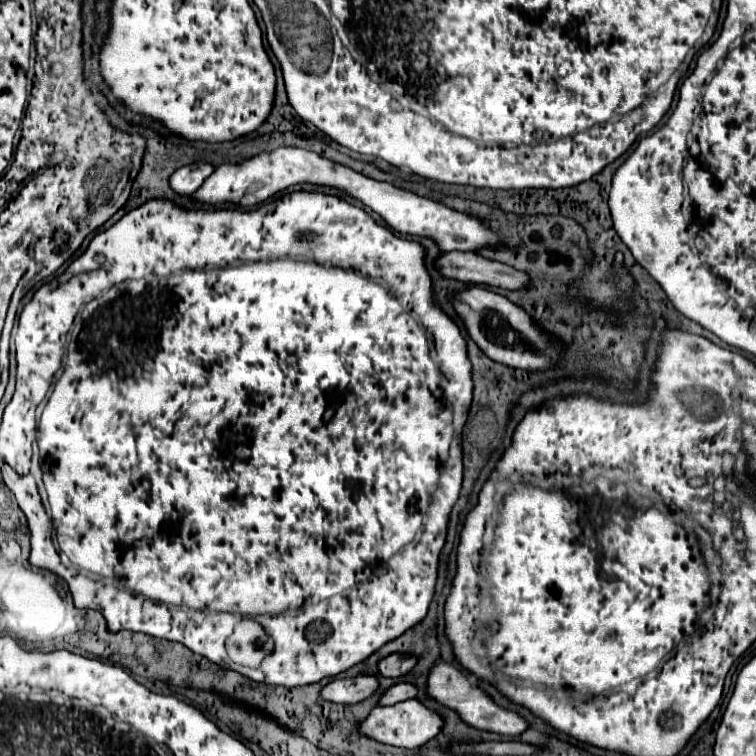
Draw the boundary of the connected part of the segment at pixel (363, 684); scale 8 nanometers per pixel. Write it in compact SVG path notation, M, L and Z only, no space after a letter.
M355 676L355 678L337 678L323 686L321 698L339 704L357 704L371 696L377 688L375 676Z

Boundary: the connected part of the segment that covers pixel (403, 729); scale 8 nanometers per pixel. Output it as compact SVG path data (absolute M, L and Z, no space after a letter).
M407 700L407 702L399 702L393 706L375 706L371 710L371 714L359 724L359 732L375 742L381 744L389 744L389 746L397 746L397 748L419 748L425 742L429 742L433 736L439 734L443 726L443 720L431 712L429 708L425 708L421 702Z

